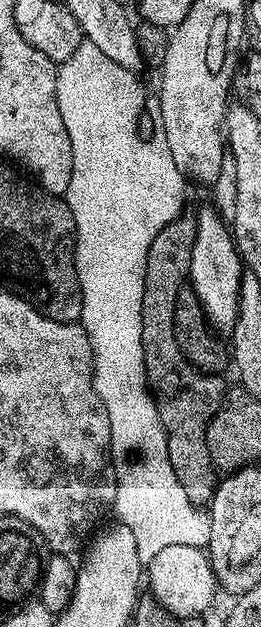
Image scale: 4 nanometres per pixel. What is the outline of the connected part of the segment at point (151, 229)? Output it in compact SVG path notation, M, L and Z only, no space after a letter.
M88 41L82 42L78 49L67 60L63 61L58 67L58 80L56 81L56 101L60 109L60 117L64 117L64 129L68 129L68 141L72 141L72 181L68 181L68 189L64 196L64 202L70 206L70 212L74 218L74 229L76 232L76 246L74 248L74 260L76 261L76 269L78 270L78 280L80 281L80 289L82 290L82 327L88 333L88 341L92 345L92 353L94 354L94 384L96 385L96 393L100 397L100 401L104 405L104 409L108 413L108 425L110 426L110 458L114 460L114 472L116 473L116 501L114 502L113 514L116 516L117 522L128 525L128 529L132 529L132 533L136 536L136 549L140 553L140 561L143 565L148 565L152 562L164 549L168 549L171 545L192 545L193 547L205 548L210 542L210 517L205 510L199 509L195 503L188 499L188 493L184 493L184 485L180 485L180 481L176 481L176 473L172 469L172 461L168 457L166 431L162 428L157 405L154 402L154 397L151 394L150 388L147 386L146 370L144 369L144 345L142 344L142 318L140 317L140 305L144 297L144 273L146 272L146 258L148 257L148 249L152 245L152 241L156 237L156 233L160 233L160 229L164 229L164 225L168 225L173 219L178 218L183 214L184 207L182 202L186 199L186 187L188 188L188 180L186 176L180 173L180 169L176 169L176 161L172 161L172 153L168 149L165 139L158 137L153 143L145 143L140 141L139 134L136 131L137 118L140 117L146 103L146 91L142 88L142 83L138 80L139 76L135 72L124 69L116 61L112 61L112 57L104 57L104 53L100 53L100 49L96 49L96 45L92 45Z

